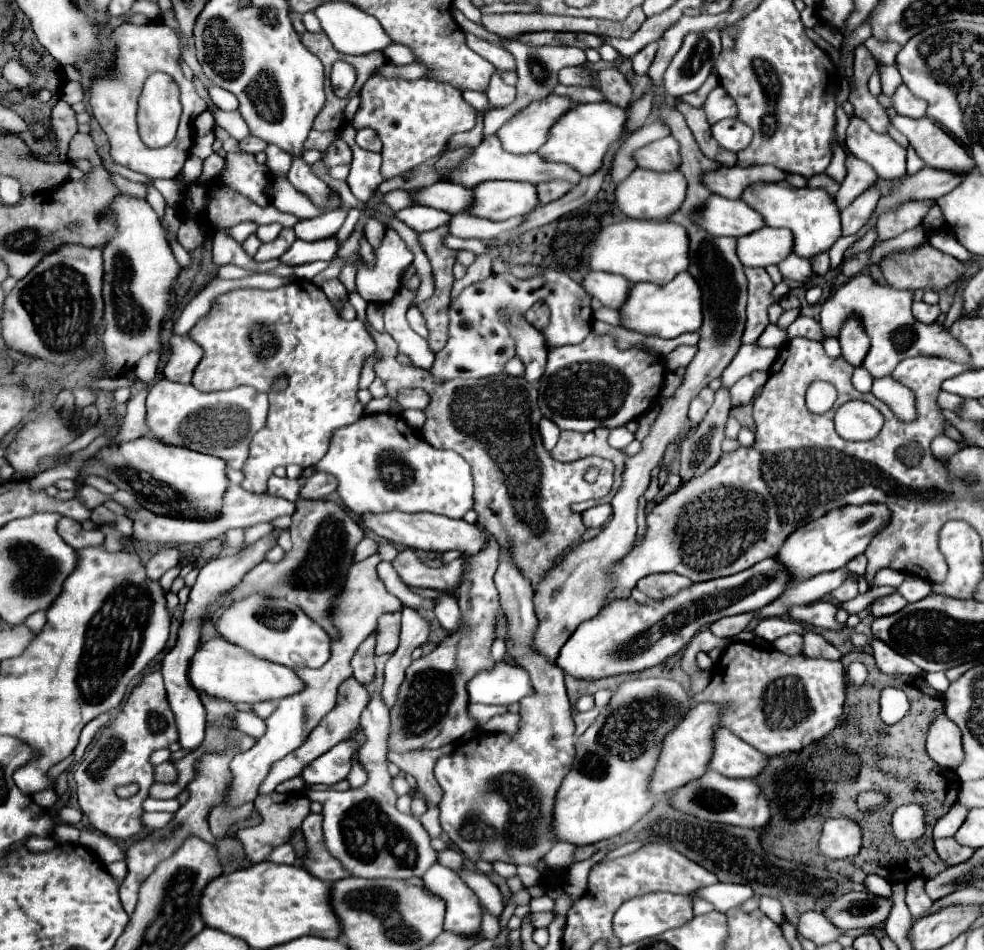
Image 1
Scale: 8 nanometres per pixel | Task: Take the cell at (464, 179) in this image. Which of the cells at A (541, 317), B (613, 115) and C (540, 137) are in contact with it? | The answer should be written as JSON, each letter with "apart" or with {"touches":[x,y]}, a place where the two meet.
{"A":"apart","B":{"touches":[561,162]},"C":{"touches":[512,152]}}

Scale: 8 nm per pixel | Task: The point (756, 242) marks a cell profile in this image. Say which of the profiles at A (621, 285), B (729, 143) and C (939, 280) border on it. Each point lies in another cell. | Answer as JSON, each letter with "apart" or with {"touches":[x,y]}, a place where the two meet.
{"A":"apart","B":"apart","C":"apart"}

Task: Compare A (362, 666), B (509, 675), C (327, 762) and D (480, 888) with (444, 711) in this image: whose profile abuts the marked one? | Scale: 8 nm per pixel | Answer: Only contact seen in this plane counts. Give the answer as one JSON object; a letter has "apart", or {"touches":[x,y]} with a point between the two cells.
{"A":"apart","B":{"touches":[472,678]},"C":"apart","D":"apart"}

